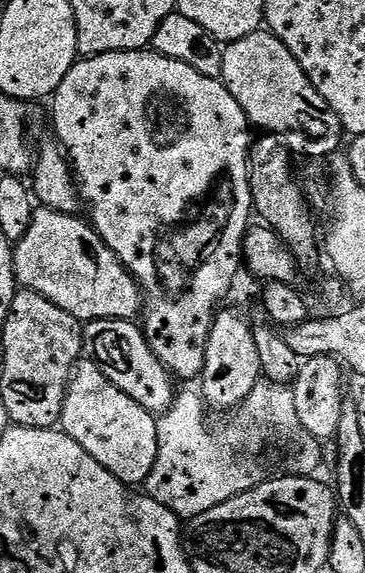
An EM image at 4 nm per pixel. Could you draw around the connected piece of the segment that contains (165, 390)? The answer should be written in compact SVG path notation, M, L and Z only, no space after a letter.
M96 319L86 324L85 335L90 350L91 347L95 350L94 358L107 372L113 385L117 385L117 389L133 397L133 401L137 401L137 405L141 405L146 411L165 413L177 398L177 390L171 384L173 376L152 349L144 328L137 324L130 319Z

